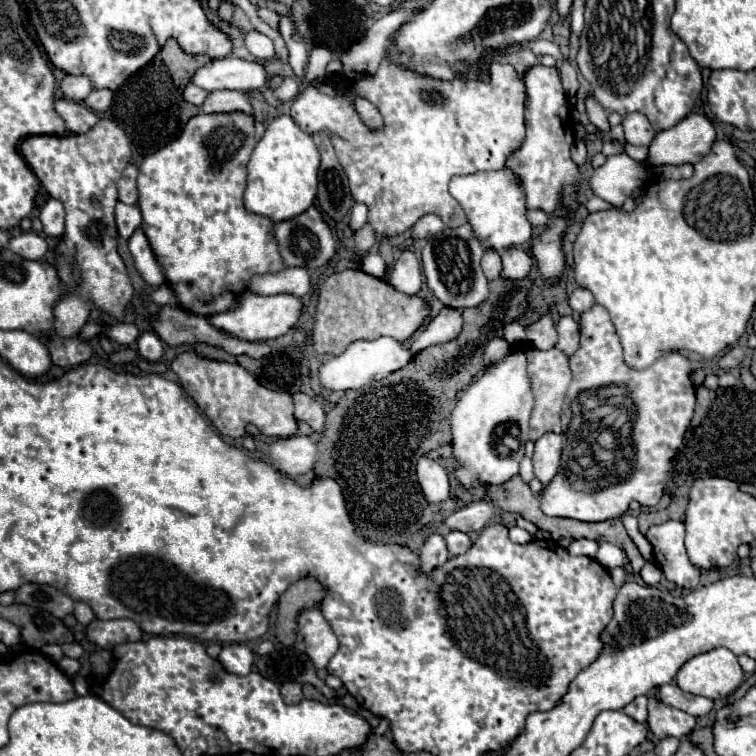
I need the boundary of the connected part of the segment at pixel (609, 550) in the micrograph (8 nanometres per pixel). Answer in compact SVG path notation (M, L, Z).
M601 542L599 552L597 552L595 560L597 560L597 562L601 562L601 564L603 564L607 570L617 568L617 566L627 566L627 564L629 564L627 554L625 554L625 552L623 552L619 546L609 544L609 542Z

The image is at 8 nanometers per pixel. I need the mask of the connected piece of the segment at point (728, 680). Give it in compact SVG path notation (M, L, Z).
M715 648L685 662L675 680L683 692L721 700L739 688L743 676L737 656L727 648Z

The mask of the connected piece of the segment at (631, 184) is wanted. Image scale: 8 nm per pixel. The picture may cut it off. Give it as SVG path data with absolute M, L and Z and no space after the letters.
M627 154L609 156L607 162L595 168L589 186L595 196L603 198L611 206L623 206L623 202L643 186L647 176L647 168Z

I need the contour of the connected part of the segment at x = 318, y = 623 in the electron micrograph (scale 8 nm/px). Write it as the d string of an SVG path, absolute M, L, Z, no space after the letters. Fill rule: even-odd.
M319 608L307 610L299 616L299 634L303 636L305 642L305 652L315 664L315 668L325 668L329 658L337 652L339 642L337 636L333 634L331 626L319 612Z

